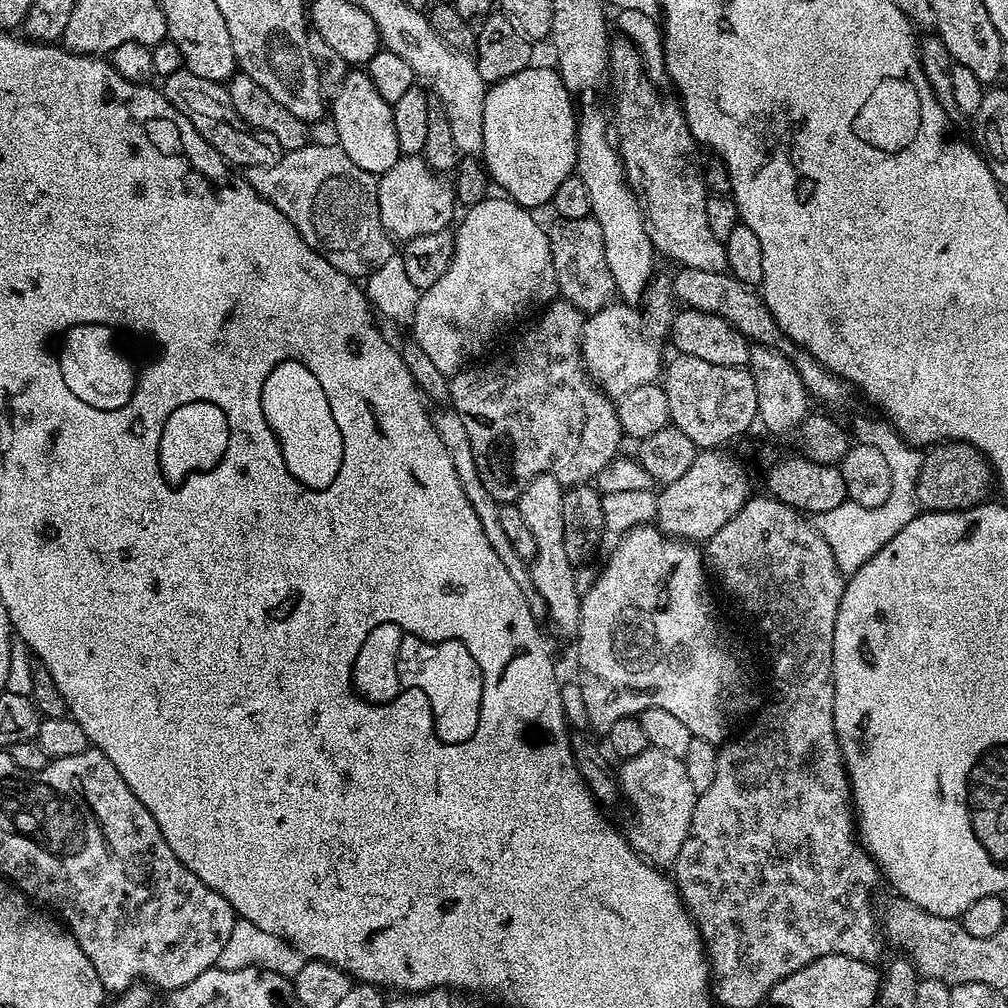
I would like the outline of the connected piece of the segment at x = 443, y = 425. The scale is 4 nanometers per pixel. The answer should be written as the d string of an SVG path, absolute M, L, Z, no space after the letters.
M440 410L433 415L432 421L438 430L438 436L442 438L442 446L446 446L446 454L450 454L450 462L454 462L454 470L458 473L458 480L462 482L462 490L466 498L470 498L470 506L474 506L474 514L478 514L478 522L482 522L482 530L486 530L486 538L489 539L490 546L494 546L494 554L502 558L502 566L506 566L506 570L510 570L510 578L518 582L522 594L528 599L530 610L537 614L543 613L544 599L536 593L529 565L522 558L518 558L518 550L514 550L514 546L510 546L510 538L506 538L506 530L502 527L500 513L502 505L494 498L490 498L486 486L482 486L482 478L478 478L474 450L470 450L470 437L466 434L466 426L462 426L462 418L458 418L458 414L451 410Z

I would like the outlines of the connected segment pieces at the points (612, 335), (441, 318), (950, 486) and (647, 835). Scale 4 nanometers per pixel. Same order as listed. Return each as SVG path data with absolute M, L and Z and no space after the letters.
M653 279L647 293L648 316L652 321L648 328L652 331L649 338L644 333L644 324L640 321L637 309L623 302L613 302L607 308L591 313L585 319L582 338L580 339L580 355L584 361L587 375L606 393L607 396L618 398L626 394L626 390L634 390L637 386L655 384L662 376L662 360L660 364L660 339L665 339L665 325L673 315L674 297L669 285Z
M492 194L459 217L454 228L456 241L450 266L446 274L434 282L434 286L421 291L418 310L410 325L411 339L422 346L422 351L431 358L434 366L438 366L438 370L442 370L444 376L455 376L476 358L471 356L478 355L507 324L526 315L532 304L547 306L557 299L558 289L548 232L532 216L535 215L521 204L515 204L503 195Z
M946 440L931 445L923 453L922 470L918 470L916 483L916 502L926 512L961 512L973 508L978 503L989 499L988 491L994 488L994 469L988 459L977 448L963 444L960 440Z
M650 746L642 754L623 761L619 766L617 780L620 781L621 795L633 805L637 818L626 830L628 843L637 855L643 856L653 867L675 865L682 844L689 836L694 806L699 796L687 777L683 759L666 755L664 751Z

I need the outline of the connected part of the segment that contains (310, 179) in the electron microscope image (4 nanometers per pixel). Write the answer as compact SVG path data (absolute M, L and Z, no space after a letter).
M309 142L293 152L285 152L284 157L268 168L266 164L258 164L256 168L247 169L248 185L259 194L263 200L269 200L298 230L304 241L315 248L330 266L342 270L342 274L353 278L367 277L372 269L382 266L394 255L393 237L382 226L380 211L378 210L378 180L366 170L362 170L340 149L335 142L316 144Z

